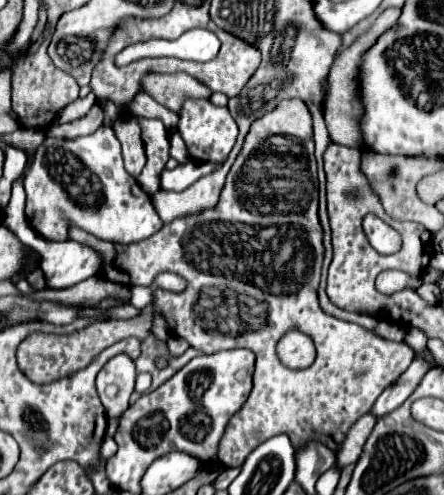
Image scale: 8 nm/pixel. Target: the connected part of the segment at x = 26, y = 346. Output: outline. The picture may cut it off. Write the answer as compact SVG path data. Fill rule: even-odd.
M288 99L284 105L282 105L282 113L274 113L274 117L262 117L262 125L254 125L248 135L246 135L246 141L226 177L226 185L220 193L220 201L214 209L204 209L200 213L194 213L194 215L186 215L186 217L180 217L180 219L174 219L172 223L164 225L156 235L152 235L150 239L144 239L144 241L138 241L138 243L130 243L130 245L120 245L120 243L104 243L100 239L94 239L94 235L82 231L80 227L70 227L70 239L72 241L78 241L82 245L88 245L88 247L94 247L94 251L102 253L102 263L100 263L100 275L112 283L122 283L122 285L142 285L142 287L150 287L154 277L162 271L172 271L172 273L178 273L182 275L186 281L188 281L188 287L184 289L184 293L168 293L168 291L154 291L154 299L150 305L146 305L140 315L132 317L132 319L124 319L124 321L98 321L98 323L92 323L88 325L86 329L80 329L80 331L74 331L74 333L68 333L68 335L56 335L56 333L32 333L25 340L18 345L18 351L16 351L16 361L18 361L18 367L20 371L34 383L50 383L54 379L60 379L62 375L68 375L70 371L78 371L78 367L86 367L86 363L90 363L90 359L94 355L98 355L98 351L114 345L116 341L120 339L126 339L126 337L136 337L136 339L146 339L150 333L152 333L152 321L154 321L154 315L160 313L168 325L168 331L186 339L190 343L190 347L202 351L202 353L218 353L218 351L224 351L224 349L238 349L238 347L244 347L244 349L252 349L254 355L256 355L256 367L254 367L254 375L252 375L252 391L246 399L246 403L232 415L232 419L228 421L226 425L226 431L218 443L218 461L224 463L224 467L240 467L240 463L258 447L262 445L264 441L268 441L270 437L278 435L278 433L288 433L292 437L292 445L298 447L306 441L322 441L322 443L328 443L330 449L338 449L346 431L374 405L374 399L386 389L390 387L404 371L409 367L413 360L413 350L408 349L408 345L402 342L384 341L376 335L372 335L370 331L366 331L364 327L358 327L354 323L346 323L346 321L338 321L330 315L326 315L320 305L318 305L318 295L316 295L316 289L318 289L318 283L320 283L320 267L322 267L322 257L324 257L324 247L322 247L322 227L318 223L318 183L316 183L316 159L314 159L314 141L312 141L312 123L310 123L310 113L306 111L306 105L300 101L300 99ZM292 329L298 329L300 333L308 335L314 345L316 345L316 361L314 365L310 365L308 369L304 371L290 371L288 367L284 367L276 355L276 345L278 341L282 339L284 333L292 331Z

